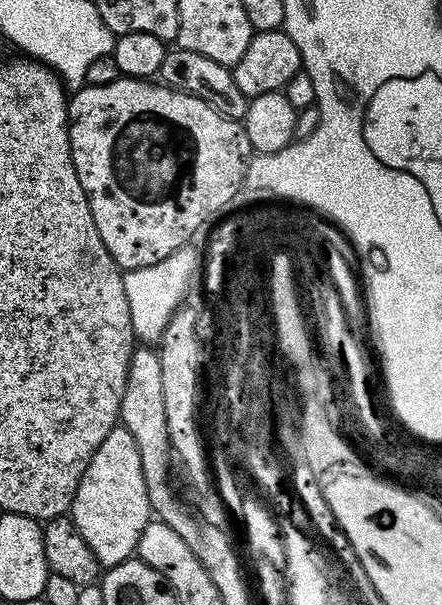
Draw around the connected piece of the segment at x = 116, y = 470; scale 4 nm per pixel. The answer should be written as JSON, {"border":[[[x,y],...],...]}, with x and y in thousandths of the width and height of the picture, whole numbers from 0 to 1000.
{"border":[[[265,704],[231,724],[231,737],[213,744],[195,783],[186,783],[176,810],[163,825],[158,858],[195,889],[195,902],[213,909],[213,922],[238,940],[301,924],[321,876],[339,864],[344,838],[330,817],[330,790],[321,790],[321,757],[312,750],[312,731],[303,731],[294,711]]]}

